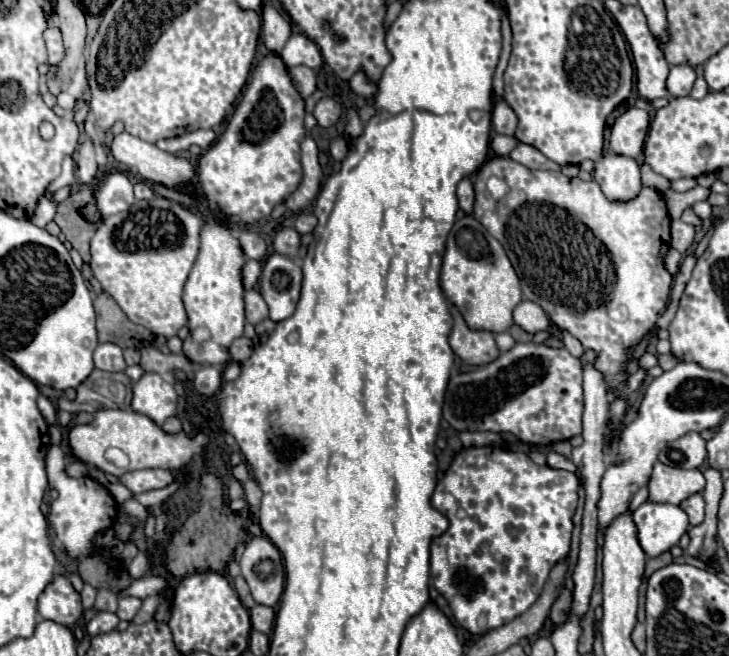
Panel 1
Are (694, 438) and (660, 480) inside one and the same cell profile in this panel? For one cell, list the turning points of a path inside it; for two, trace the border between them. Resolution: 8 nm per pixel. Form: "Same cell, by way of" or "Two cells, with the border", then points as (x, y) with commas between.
Two cells, with the border (657, 461), (662, 462), (662, 464), (667, 464), (668, 466), (673, 466), (679, 469), (702, 469)

